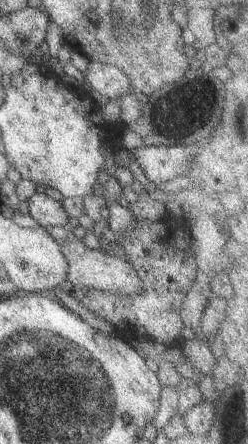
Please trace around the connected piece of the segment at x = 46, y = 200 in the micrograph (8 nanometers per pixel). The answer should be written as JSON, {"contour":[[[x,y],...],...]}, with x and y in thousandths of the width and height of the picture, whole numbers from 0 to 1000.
{"contour":[[[177,432],[137,435],[105,450],[113,486],[161,511],[266,511],[274,484],[242,453],[206,448]]]}

